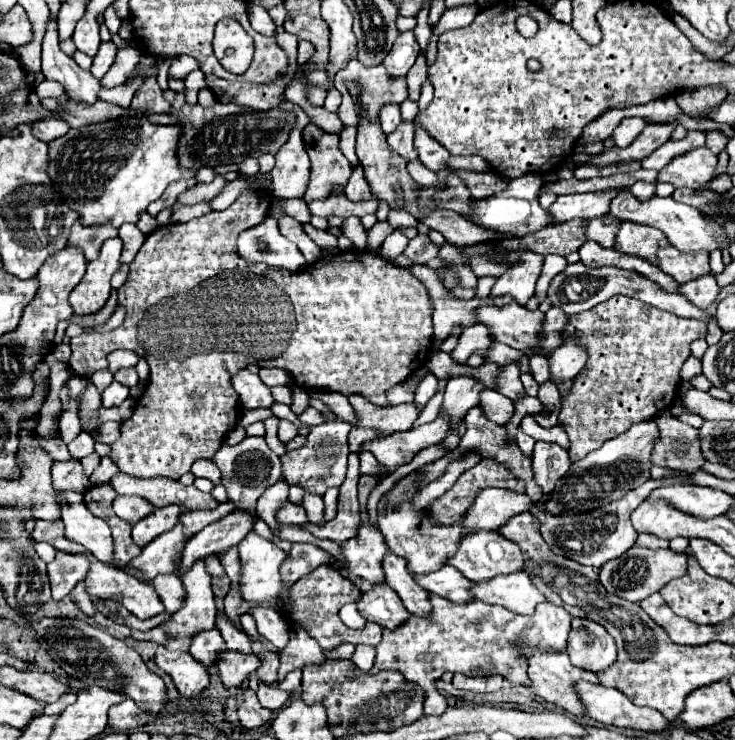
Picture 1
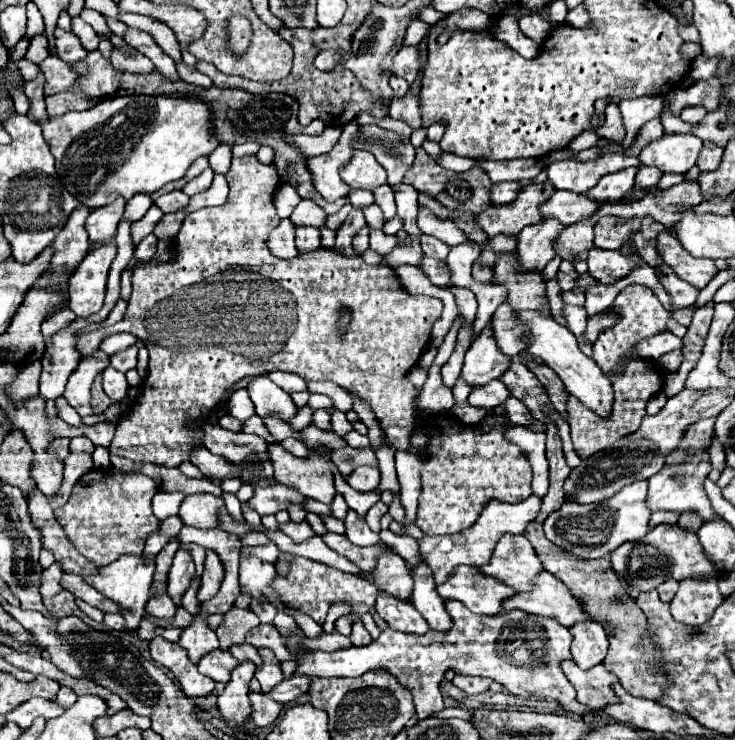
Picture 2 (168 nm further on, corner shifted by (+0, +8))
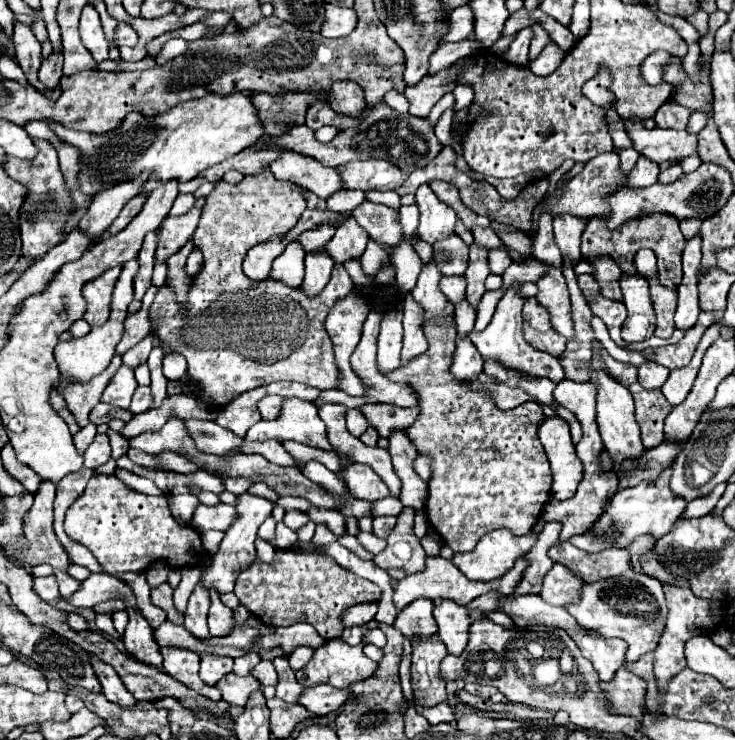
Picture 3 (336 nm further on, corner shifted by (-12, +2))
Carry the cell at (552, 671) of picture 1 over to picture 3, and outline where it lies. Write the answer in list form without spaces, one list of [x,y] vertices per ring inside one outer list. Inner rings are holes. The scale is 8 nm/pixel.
[[[620,668],[616,672],[616,678],[608,684],[602,684],[602,688],[608,692],[610,708],[614,714],[634,716],[636,720],[642,722],[642,716],[646,714],[644,680],[636,678],[636,674],[632,674],[630,670]]]

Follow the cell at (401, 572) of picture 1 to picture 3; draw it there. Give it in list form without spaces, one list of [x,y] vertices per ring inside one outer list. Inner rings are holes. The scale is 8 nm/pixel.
[[[442,600],[434,606],[434,618],[438,624],[438,638],[444,642],[446,650],[460,656],[468,644],[468,628],[472,622],[480,620],[482,614],[470,612],[452,600]]]

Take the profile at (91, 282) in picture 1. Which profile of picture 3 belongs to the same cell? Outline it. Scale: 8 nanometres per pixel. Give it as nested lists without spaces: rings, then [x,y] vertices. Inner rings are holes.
[[[116,266],[112,270],[106,270],[96,280],[84,284],[82,294],[84,294],[86,304],[88,304],[84,320],[90,326],[100,326],[100,324],[104,324],[108,320],[112,290],[114,290],[114,284],[118,280],[118,274],[120,274],[120,266]]]

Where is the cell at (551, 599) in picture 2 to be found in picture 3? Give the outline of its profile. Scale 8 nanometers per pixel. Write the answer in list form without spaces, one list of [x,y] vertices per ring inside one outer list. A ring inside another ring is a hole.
[[[626,570],[620,576],[586,584],[578,604],[568,606],[568,612],[578,620],[580,626],[594,630],[602,636],[616,636],[628,642],[628,662],[636,662],[642,654],[656,650],[660,636],[666,628],[668,608],[664,604],[662,584],[654,578],[642,576],[634,570]]]

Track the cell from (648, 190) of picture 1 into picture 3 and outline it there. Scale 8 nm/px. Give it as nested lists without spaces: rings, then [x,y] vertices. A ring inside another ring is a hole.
[[[672,164],[668,170],[662,170],[662,172],[660,172],[658,182],[662,182],[662,184],[672,184],[672,182],[676,182],[680,176],[682,176],[682,166],[680,166],[680,164]]]

